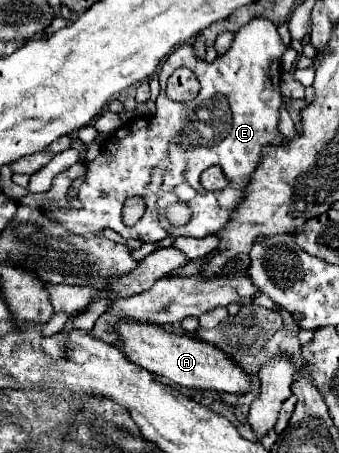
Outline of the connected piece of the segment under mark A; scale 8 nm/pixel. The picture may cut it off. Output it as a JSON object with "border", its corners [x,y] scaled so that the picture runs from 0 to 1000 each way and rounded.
{"border":[[[348,713],[342,717],[348,744],[360,753],[360,775],[378,792],[395,792],[413,810],[437,815],[466,832],[501,837],[513,850],[543,850],[566,859],[625,859],[661,868],[732,868],[743,854],[737,828],[678,792],[649,766],[608,757],[596,748],[560,740],[513,740],[490,735],[460,717],[425,713]]]}

